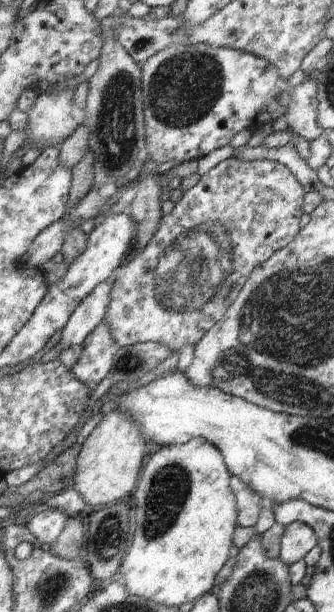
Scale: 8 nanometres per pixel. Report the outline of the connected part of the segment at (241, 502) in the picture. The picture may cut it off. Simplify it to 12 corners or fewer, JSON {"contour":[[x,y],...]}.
{"contour":[[233,475],[236,526],[254,525],[266,501]]}

